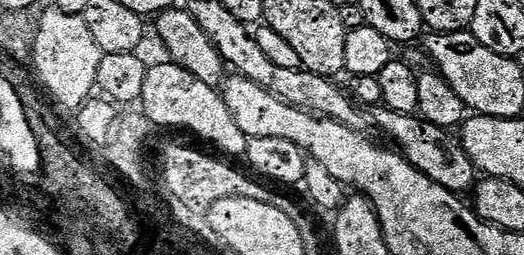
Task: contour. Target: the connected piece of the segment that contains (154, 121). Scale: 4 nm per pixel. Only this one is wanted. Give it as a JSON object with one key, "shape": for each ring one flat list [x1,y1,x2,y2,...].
{"shape":[[164,60,160,66,148,65,142,106,147,113,146,121,152,127,180,126,183,130,192,130,197,137,212,142,227,154,246,155,248,137,239,126,239,121,229,112,222,93,216,87,205,84,205,80,197,80,193,72,178,66,176,62]]}

